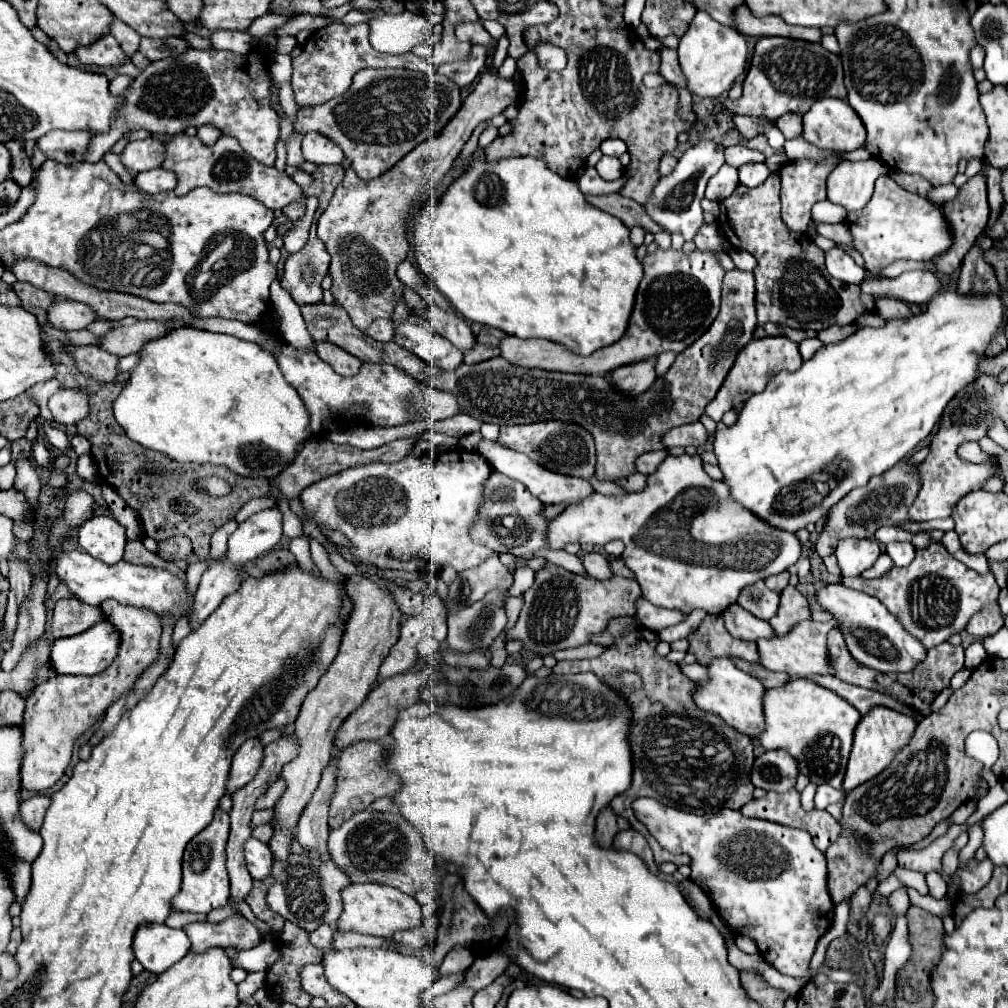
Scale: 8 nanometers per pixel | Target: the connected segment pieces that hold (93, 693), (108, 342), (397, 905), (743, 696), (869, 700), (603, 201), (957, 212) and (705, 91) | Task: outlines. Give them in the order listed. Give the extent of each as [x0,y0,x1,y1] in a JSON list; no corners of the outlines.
[[21,600,161,790],[101,320,173,356],[337,884,423,936],[695,658,765,738],[811,676,915,718],[587,192,663,234],[933,170,989,274],[679,10,747,100]]

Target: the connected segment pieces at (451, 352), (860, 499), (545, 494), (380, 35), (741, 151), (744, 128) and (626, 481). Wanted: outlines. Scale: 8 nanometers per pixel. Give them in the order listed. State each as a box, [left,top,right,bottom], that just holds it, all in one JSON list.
[[395,316,463,372],[817,458,921,558],[477,438,593,506],[371,10,433,54],[725,145,766,168],[733,116,757,138],[619,474,647,492]]

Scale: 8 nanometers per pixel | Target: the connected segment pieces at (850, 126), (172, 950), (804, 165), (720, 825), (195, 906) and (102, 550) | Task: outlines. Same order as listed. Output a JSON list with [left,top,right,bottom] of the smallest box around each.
[[803,98,865,150],[133,924,191,974],[779,158,839,232],[633,798,833,980],[173,808,229,914],[77,516,125,564]]

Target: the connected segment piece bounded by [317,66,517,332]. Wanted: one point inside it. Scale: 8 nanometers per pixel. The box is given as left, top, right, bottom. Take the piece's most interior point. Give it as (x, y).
(373, 213)

